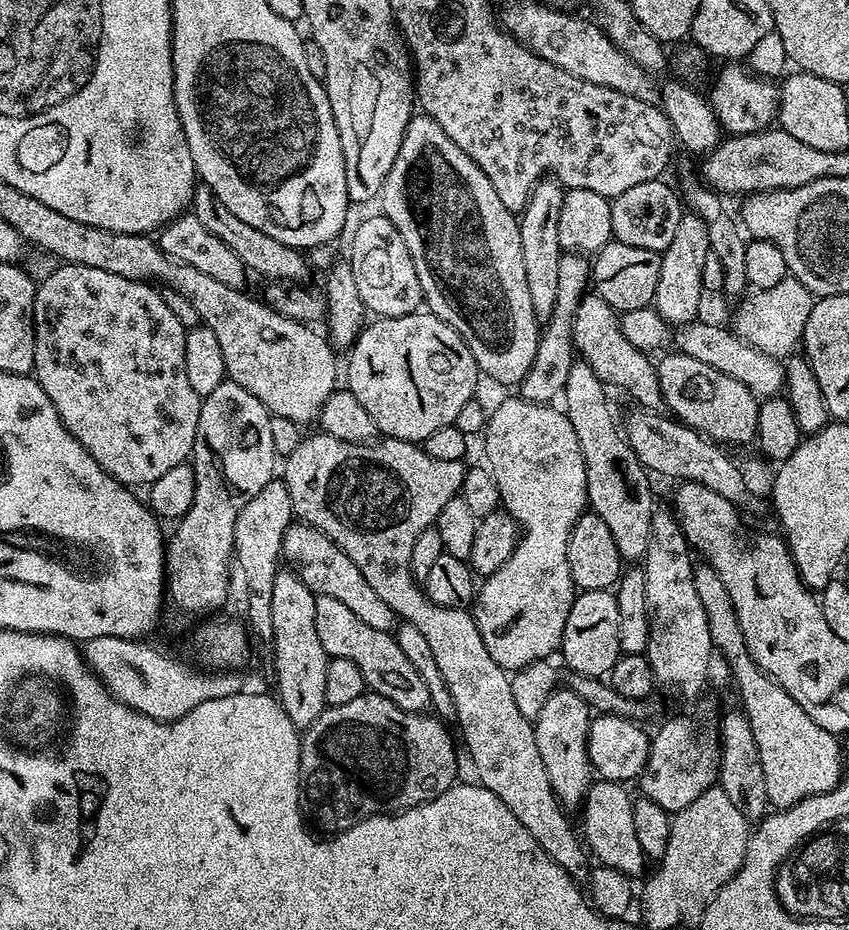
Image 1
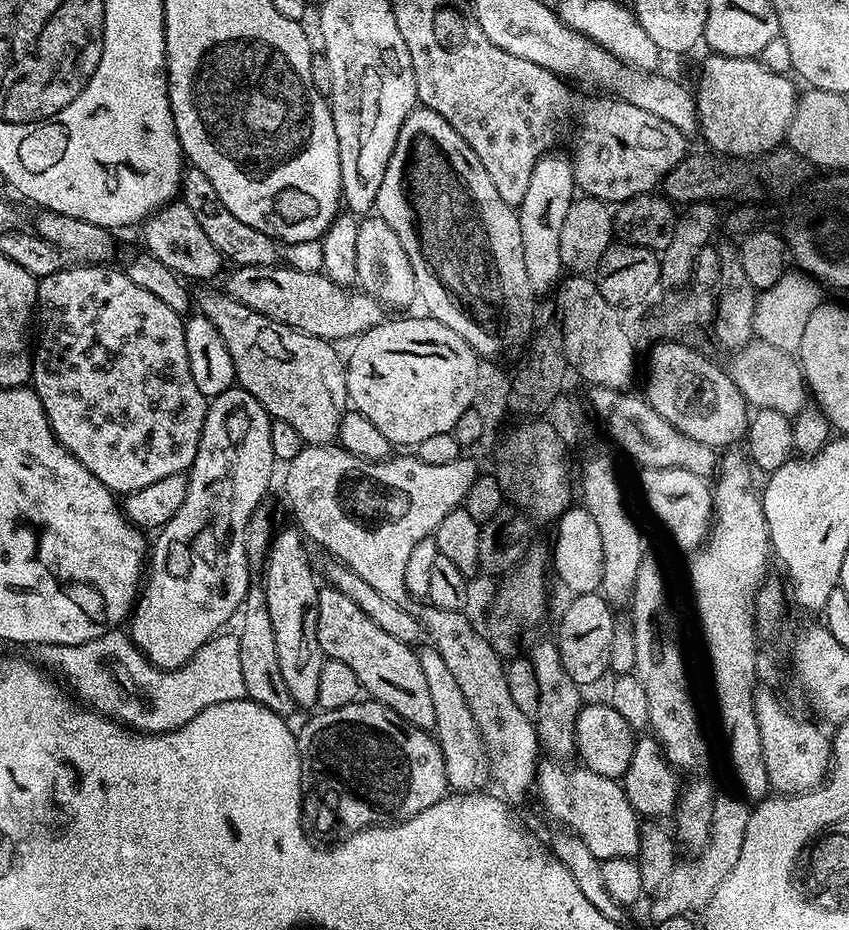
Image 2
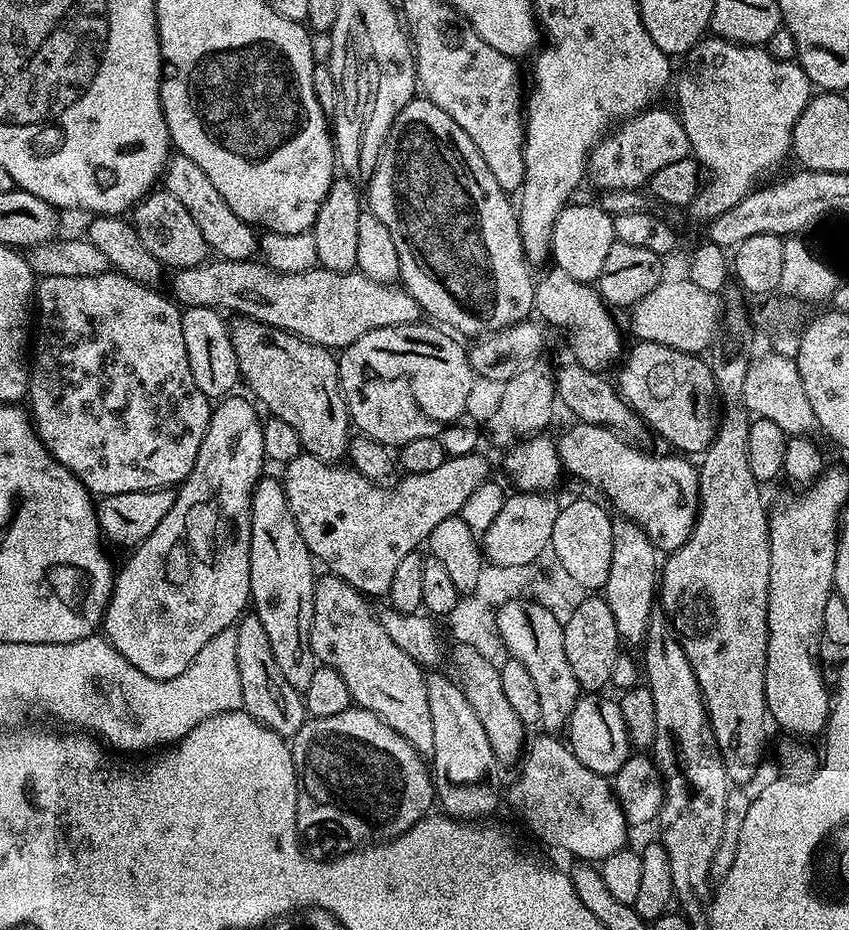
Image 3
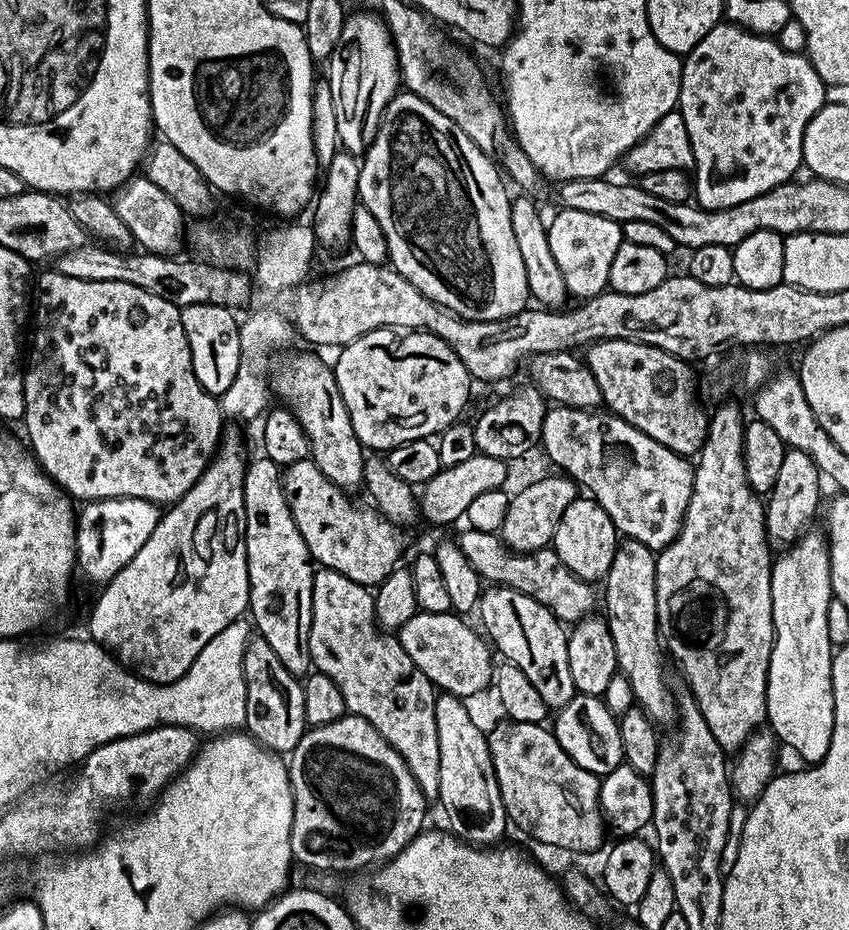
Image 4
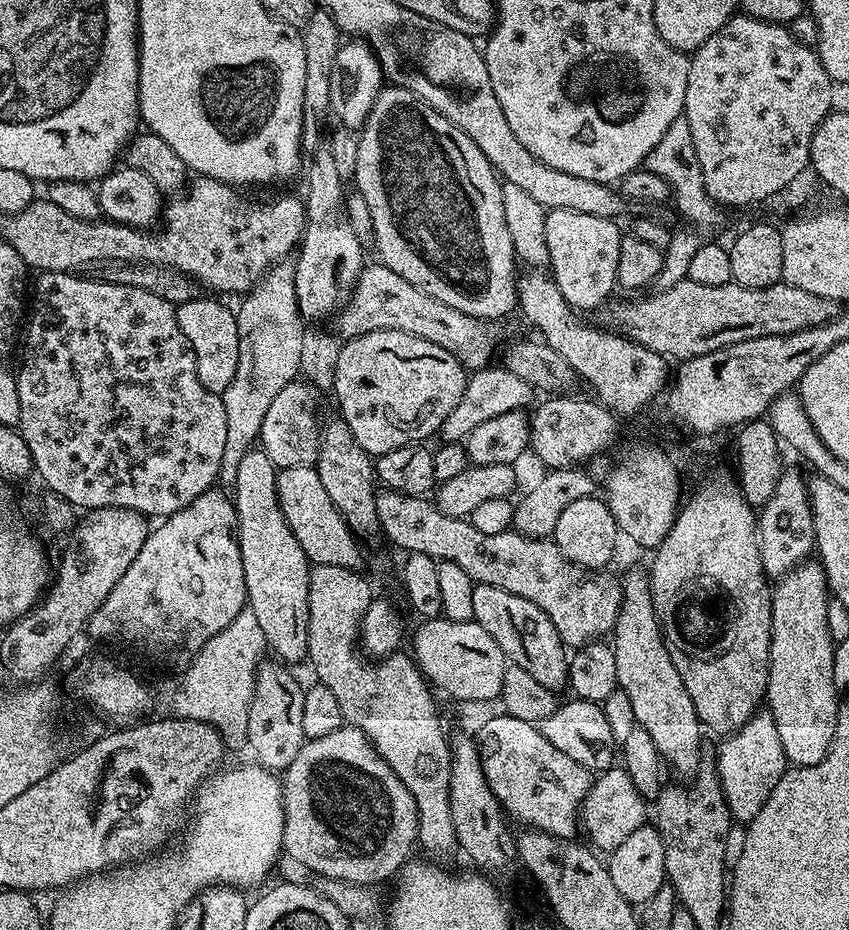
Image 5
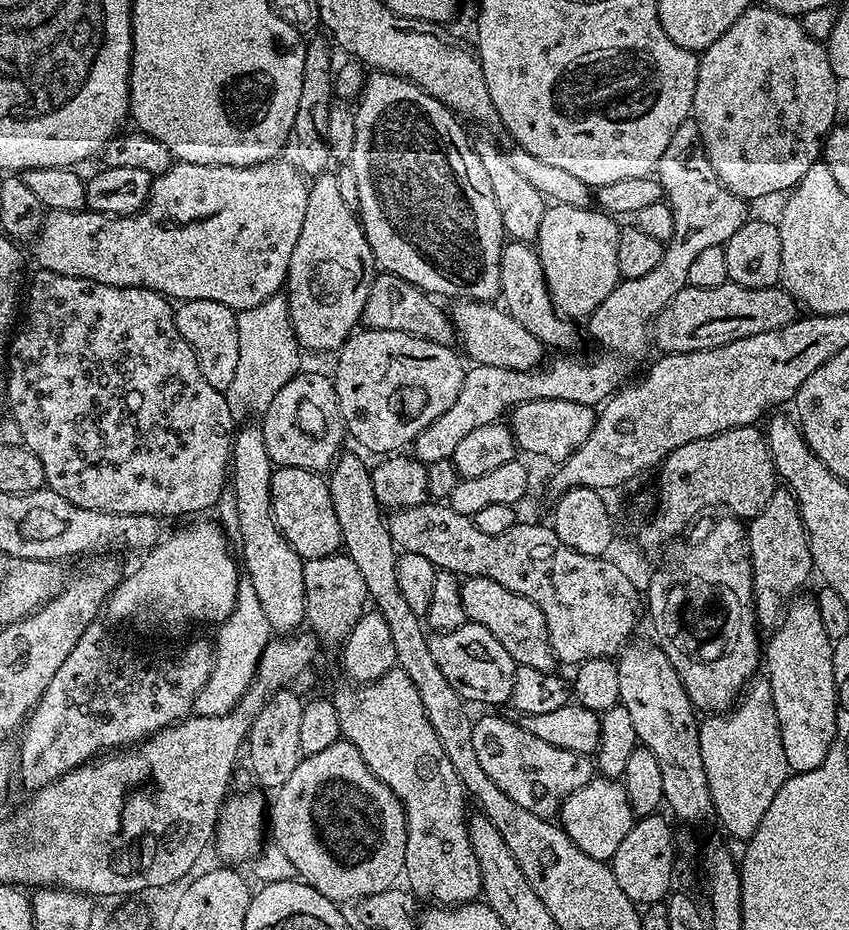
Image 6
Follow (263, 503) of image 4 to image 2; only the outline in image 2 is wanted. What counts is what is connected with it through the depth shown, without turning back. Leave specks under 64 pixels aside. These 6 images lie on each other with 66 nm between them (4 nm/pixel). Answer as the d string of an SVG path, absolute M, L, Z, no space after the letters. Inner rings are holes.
M284 528L281 532L279 529L271 537L268 555L262 565L262 587L266 596L266 610L270 612L270 623L274 626L274 646L278 646L278 670L282 670L286 690L290 692L293 705L299 709L316 704L318 674L322 674L326 657L320 651L316 637L318 583L312 577L312 570L304 556L305 541L301 533L292 528Z

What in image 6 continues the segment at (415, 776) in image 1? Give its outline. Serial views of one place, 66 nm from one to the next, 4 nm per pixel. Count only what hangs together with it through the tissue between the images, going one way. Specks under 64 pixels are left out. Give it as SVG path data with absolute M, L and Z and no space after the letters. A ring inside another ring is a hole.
M341 738L338 742L334 742L334 746L326 746L326 750L321 750L319 754L310 754L301 758L298 766L294 766L294 774L290 774L290 778L286 778L286 782L275 793L276 801L270 804L270 824L272 820L272 836L275 847L281 848L286 853L286 858L290 858L290 862L294 862L294 870L297 877L309 884L314 890L318 890L318 894L322 894L326 898L336 901L337 904L344 906L346 902L355 902L366 898L370 894L382 894L382 890L393 887L401 879L404 870L404 859L406 858L406 814L402 802L390 790L390 786L386 786L376 777L370 770L370 766L366 766L366 762L362 758L362 754L358 754L358 750L349 740Z

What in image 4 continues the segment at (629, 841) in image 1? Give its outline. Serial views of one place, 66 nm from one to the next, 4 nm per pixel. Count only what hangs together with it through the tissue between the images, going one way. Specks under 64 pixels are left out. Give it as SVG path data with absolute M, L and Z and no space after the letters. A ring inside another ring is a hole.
M503 723L493 732L489 731L487 737L498 790L502 794L502 806L506 806L509 821L515 827L517 824L526 835L533 836L533 841L561 848L569 854L594 851L603 842L606 833L606 821L600 810L601 777L590 774L590 770L582 770L582 766L578 766L578 762L574 762L562 746L558 746L551 727L543 723Z

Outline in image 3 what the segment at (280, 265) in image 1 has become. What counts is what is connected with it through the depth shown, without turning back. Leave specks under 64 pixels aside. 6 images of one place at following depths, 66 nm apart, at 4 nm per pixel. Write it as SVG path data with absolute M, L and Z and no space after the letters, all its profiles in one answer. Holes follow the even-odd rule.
M181 152L169 155L162 177L162 188L163 191L174 194L178 202L182 202L182 207L190 214L190 218L194 218L198 230L202 230L202 238L206 238L209 249L217 257L226 260L251 260L257 255L258 236L253 225L245 224L242 218L238 218L238 214L234 214L234 210L230 210L230 206L226 206L222 194L214 190L214 182L206 178L202 166L197 166L194 158L186 158L186 154Z

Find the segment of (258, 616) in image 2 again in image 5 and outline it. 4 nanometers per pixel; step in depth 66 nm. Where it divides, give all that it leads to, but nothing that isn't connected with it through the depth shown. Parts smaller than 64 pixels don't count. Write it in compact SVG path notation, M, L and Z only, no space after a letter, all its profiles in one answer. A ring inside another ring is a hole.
M275 658L261 659L256 668L256 685L250 702L248 715L248 742L252 748L255 763L269 772L283 773L294 762L294 754L304 745L302 730L302 698L304 688L296 681L291 667L285 666Z

